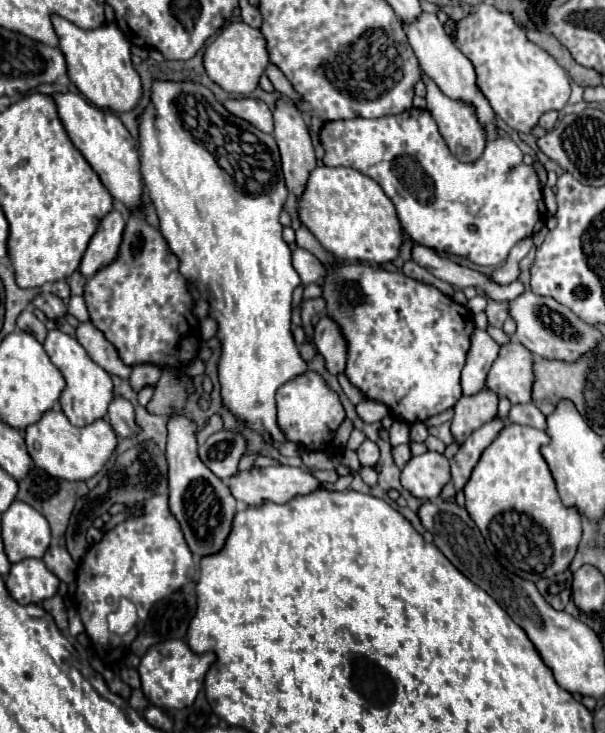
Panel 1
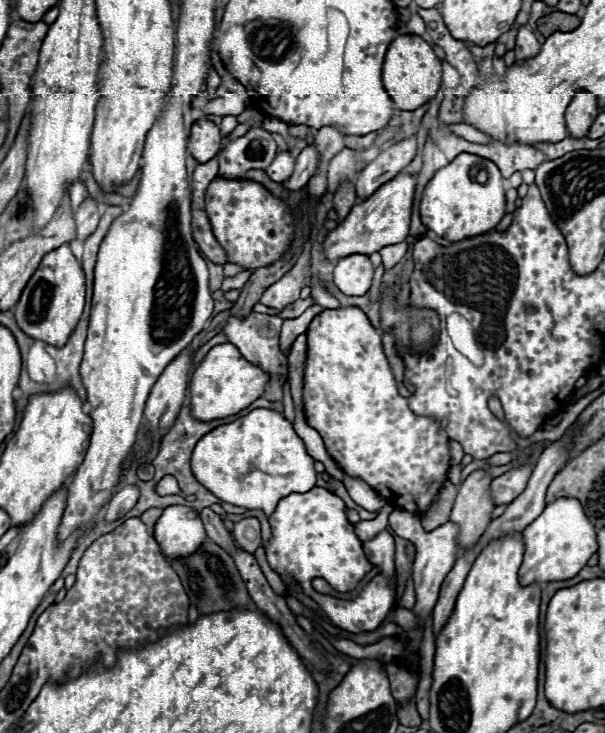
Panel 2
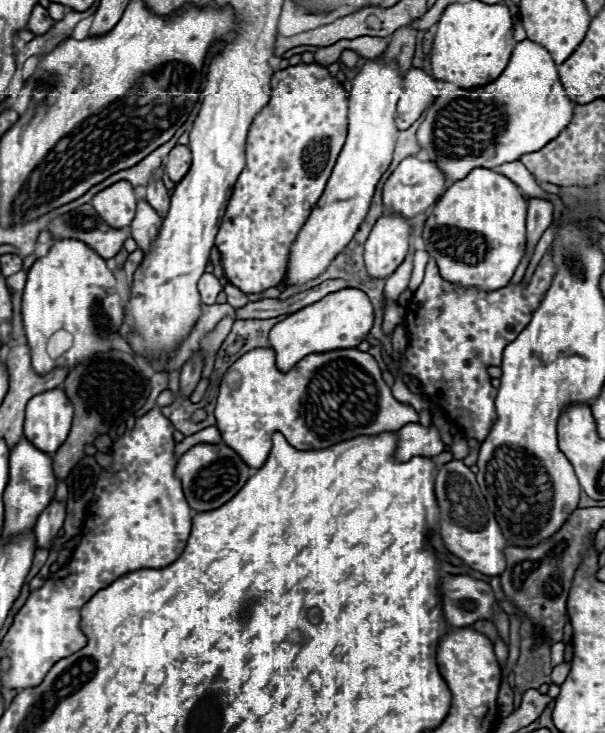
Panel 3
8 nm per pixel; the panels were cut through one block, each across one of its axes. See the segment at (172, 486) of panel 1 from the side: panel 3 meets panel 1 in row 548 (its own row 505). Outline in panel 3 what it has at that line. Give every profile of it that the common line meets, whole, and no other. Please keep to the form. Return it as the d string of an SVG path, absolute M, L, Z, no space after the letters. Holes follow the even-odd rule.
M196 444L186 454L180 456L176 466L176 476L182 480L182 488L186 494L186 500L192 510L214 510L222 504L226 504L230 498L234 498L240 488L246 484L246 480L252 476L252 468L244 464L244 460L226 444Z

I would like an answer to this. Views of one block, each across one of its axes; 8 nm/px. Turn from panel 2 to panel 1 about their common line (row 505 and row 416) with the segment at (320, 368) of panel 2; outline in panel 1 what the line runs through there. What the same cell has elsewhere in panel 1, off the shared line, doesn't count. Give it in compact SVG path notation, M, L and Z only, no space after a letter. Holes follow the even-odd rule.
M338 260L338 264L332 268L332 266L326 266L328 272L324 276L324 282L322 282L322 298L326 302L326 308L324 308L324 314L336 322L336 326L340 328L344 340L346 340L346 346L348 346L348 360L346 360L346 376L350 380L352 386L356 386L366 398L374 400L374 402L380 402L384 406L388 406L390 412L394 412L394 418L396 420L402 420L406 424L418 424L418 422L424 422L448 408L452 408L458 398L462 396L462 388L460 388L460 372L462 372L462 366L466 364L466 354L470 350L470 336L474 332L474 322L472 322L472 314L466 306L454 302L452 298L448 298L446 294L442 294L436 286L430 286L430 284L424 284L424 282L418 282L402 272L388 272L384 268L380 268L378 264L370 264L370 262L344 262L344 260Z

